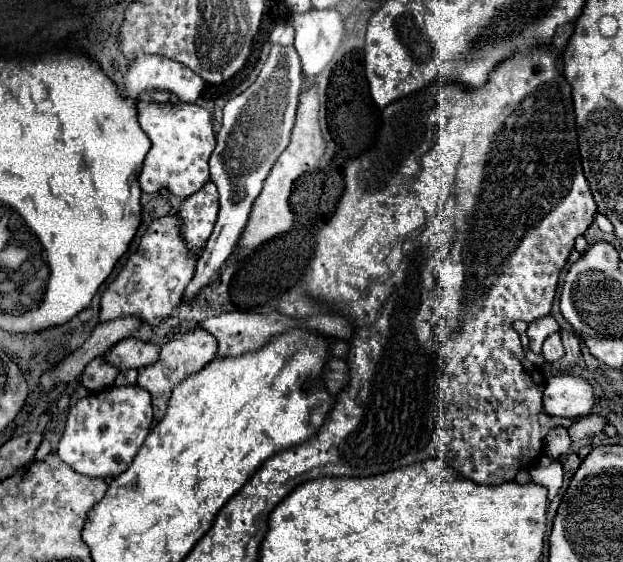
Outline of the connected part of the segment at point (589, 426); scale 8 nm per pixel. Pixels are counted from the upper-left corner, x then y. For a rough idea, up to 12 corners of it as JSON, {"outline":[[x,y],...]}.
{"outline":[[594,413],[568,427],[572,441],[602,431],[606,419]]}

